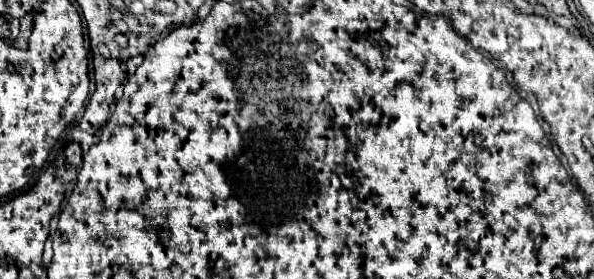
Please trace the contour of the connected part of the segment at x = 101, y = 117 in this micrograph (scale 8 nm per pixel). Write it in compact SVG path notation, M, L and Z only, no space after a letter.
M85 109L83 117L79 119L79 125L89 123L91 127L97 125L97 129L99 129L105 125L105 121L107 121L107 109Z

